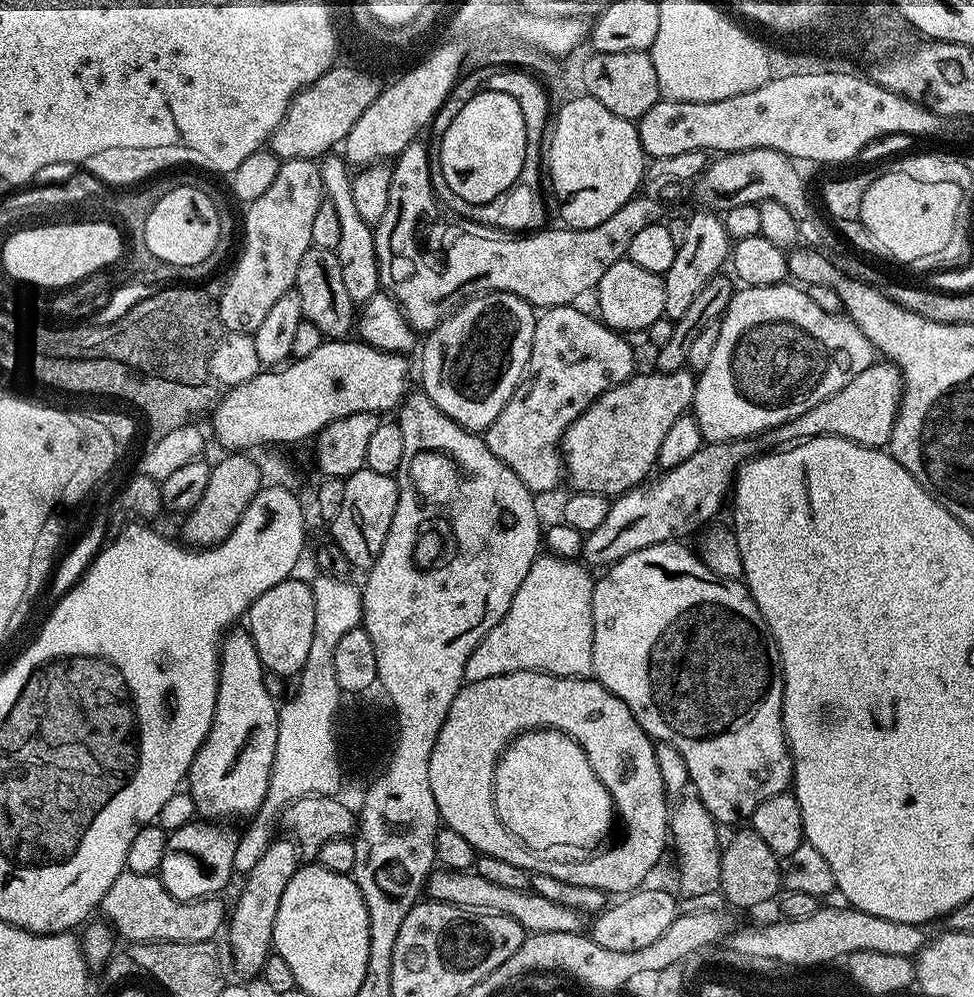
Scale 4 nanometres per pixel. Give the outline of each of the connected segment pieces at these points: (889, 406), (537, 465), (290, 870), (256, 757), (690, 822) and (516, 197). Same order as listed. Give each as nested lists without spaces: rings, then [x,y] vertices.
[[[874,362],[866,370],[850,378],[850,382],[842,386],[842,390],[818,402],[818,406],[810,406],[806,414],[798,414],[798,418],[760,433],[758,443],[761,444],[761,449],[776,450],[801,440],[813,440],[815,436],[837,436],[867,448],[883,449],[891,441],[901,395],[900,369],[891,362]]]
[[[559,304],[557,308],[543,309],[537,315],[528,371],[514,390],[514,394],[510,394],[506,406],[502,406],[498,418],[494,418],[494,422],[490,422],[490,426],[482,433],[490,454],[494,454],[494,458],[510,466],[510,470],[514,470],[514,474],[522,478],[524,485],[533,494],[554,491],[559,486],[560,480],[562,484],[560,440],[565,430],[603,392],[626,382],[637,371],[636,356],[632,353],[631,346],[624,341],[627,339],[621,333],[609,328],[603,320],[595,315],[587,316],[582,309],[576,307],[580,306]]]
[[[291,838],[273,839],[262,854],[254,868],[243,877],[244,886],[236,906],[231,907],[226,920],[228,944],[232,947],[232,960],[236,968],[244,976],[259,977],[264,970],[266,958],[273,951],[272,927],[278,918],[278,902],[282,902],[282,893],[286,890],[286,882],[294,878],[296,869],[301,867],[302,857],[298,845]]]
[[[236,626],[227,633],[220,650],[220,681],[216,695],[216,713],[204,744],[196,752],[194,762],[188,768],[186,790],[192,796],[197,813],[205,821],[220,822],[223,816],[251,817],[262,806],[271,778],[278,738],[277,701],[266,690],[263,681],[266,669],[258,658],[252,636],[243,627]]]
[[[695,795],[679,799],[669,813],[669,837],[672,848],[676,850],[678,862],[678,890],[681,899],[694,900],[704,898],[720,889],[721,860],[720,841],[718,842],[719,825]]]
[[[526,136],[526,158],[522,162],[522,170],[518,174],[518,178],[509,188],[502,190],[502,194],[498,194],[490,202],[475,204],[460,196],[455,190],[450,190],[450,182],[446,182],[440,169],[440,161],[436,158],[430,159],[432,191],[437,201],[449,213],[452,211],[454,215],[461,216],[464,220],[485,224],[488,227],[485,229],[499,230],[504,234],[528,234],[533,230],[543,229],[546,221],[544,221],[544,196],[540,193],[540,172],[542,176],[542,149],[545,144],[546,136]]]

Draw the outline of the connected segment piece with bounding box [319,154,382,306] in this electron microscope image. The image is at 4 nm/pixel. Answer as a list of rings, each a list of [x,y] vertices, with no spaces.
[[[325,155],[319,161],[319,166],[325,197],[338,213],[338,227],[342,230],[338,238],[338,246],[334,249],[338,263],[342,266],[342,283],[350,293],[353,304],[359,306],[365,304],[375,292],[381,291],[382,288],[376,253],[376,233],[373,225],[367,224],[362,214],[358,214],[352,189],[353,173],[343,155]]]

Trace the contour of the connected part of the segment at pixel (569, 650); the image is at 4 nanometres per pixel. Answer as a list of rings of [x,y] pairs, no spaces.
[[[551,554],[537,555],[522,586],[510,602],[510,610],[484,635],[482,642],[470,654],[464,671],[465,681],[494,678],[511,672],[548,672],[551,676],[593,675],[592,670],[592,586],[589,569],[576,560],[563,560]]]

